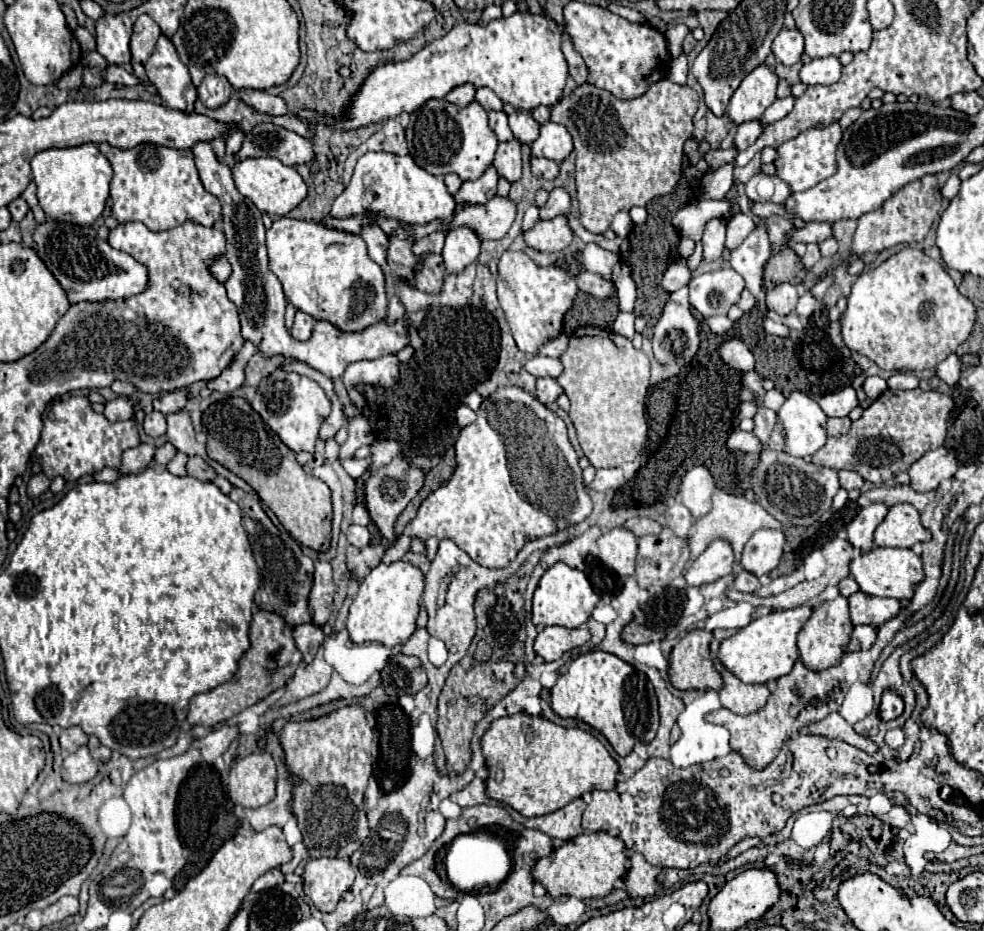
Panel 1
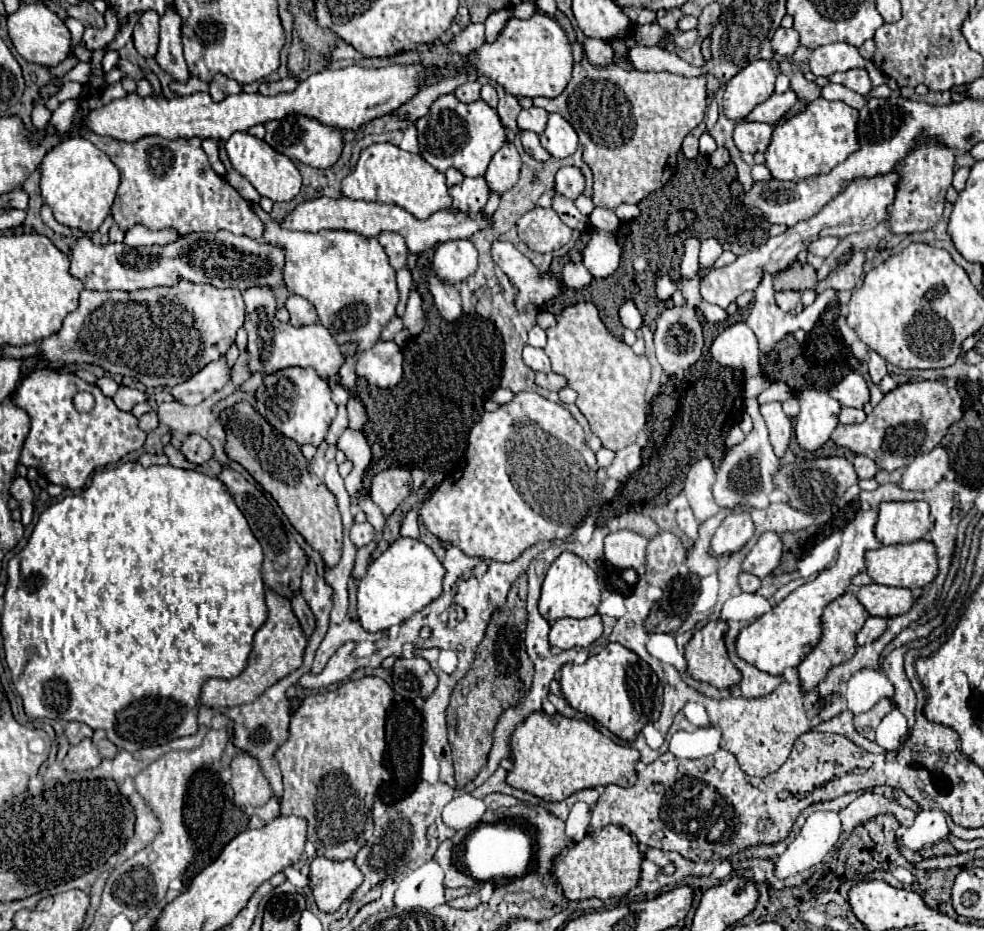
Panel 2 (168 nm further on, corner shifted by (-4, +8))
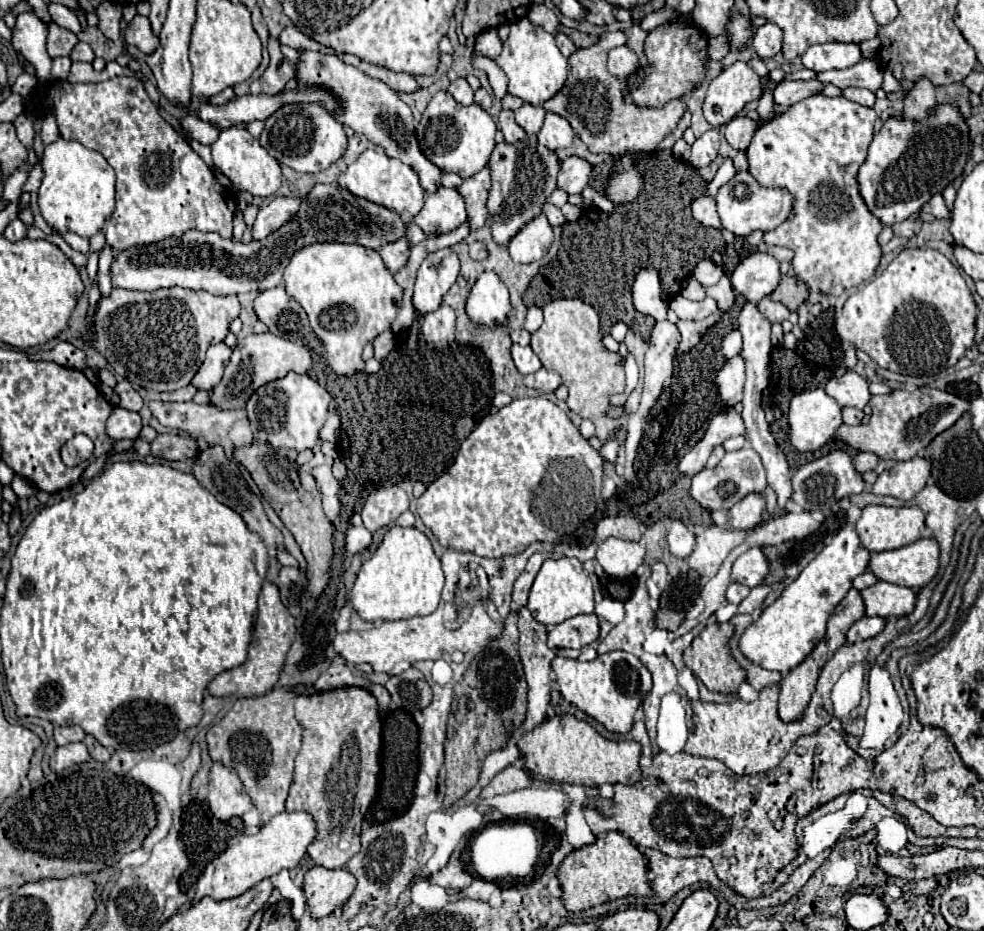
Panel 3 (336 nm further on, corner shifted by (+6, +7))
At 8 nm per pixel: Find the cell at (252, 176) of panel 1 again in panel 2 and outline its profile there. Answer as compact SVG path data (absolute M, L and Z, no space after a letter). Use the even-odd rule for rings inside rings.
M237 132L225 142L225 150L229 154L229 160L231 160L233 168L243 178L247 178L261 196L265 196L273 202L289 202L299 194L299 190L301 190L301 172L297 170L293 160L289 160L285 154L273 150L265 140L249 136L247 132Z

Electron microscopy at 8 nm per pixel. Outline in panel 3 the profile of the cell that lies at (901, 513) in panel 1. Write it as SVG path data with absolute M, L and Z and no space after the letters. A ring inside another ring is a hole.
M867 505L855 523L855 531L867 551L891 551L921 539L923 519L919 507Z

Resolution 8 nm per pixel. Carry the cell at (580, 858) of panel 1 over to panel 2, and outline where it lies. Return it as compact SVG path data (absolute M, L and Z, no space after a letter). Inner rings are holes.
M609 824L597 832L587 834L585 840L575 842L573 846L565 848L565 852L557 854L553 858L553 876L569 900L585 898L607 900L627 894L637 884L641 860L643 856L633 836L623 828Z

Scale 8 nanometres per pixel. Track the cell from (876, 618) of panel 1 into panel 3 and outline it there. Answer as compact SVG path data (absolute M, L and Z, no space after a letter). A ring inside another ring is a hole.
M879 581L861 591L865 599L865 613L869 617L907 617L915 609L915 591L909 587Z

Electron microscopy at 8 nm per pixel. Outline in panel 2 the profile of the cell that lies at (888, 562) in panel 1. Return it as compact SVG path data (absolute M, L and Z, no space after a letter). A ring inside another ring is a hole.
M925 540L881 546L877 550L869 550L863 562L865 562L865 572L871 576L871 580L875 584L885 584L885 586L903 586L903 588L913 590L913 588L923 588L931 584L937 576L935 546Z

